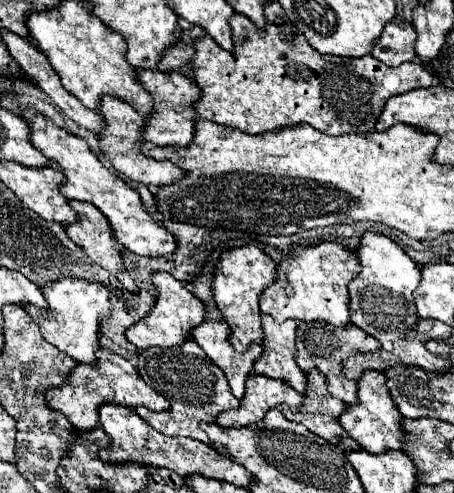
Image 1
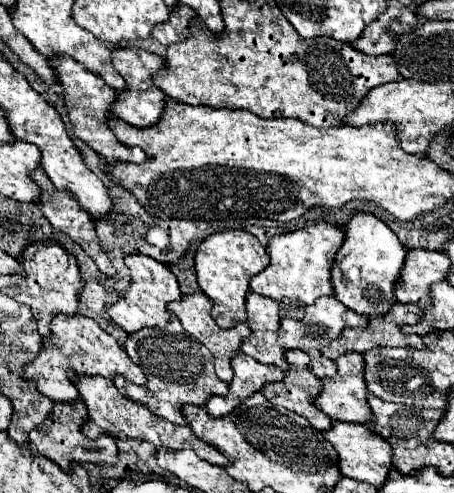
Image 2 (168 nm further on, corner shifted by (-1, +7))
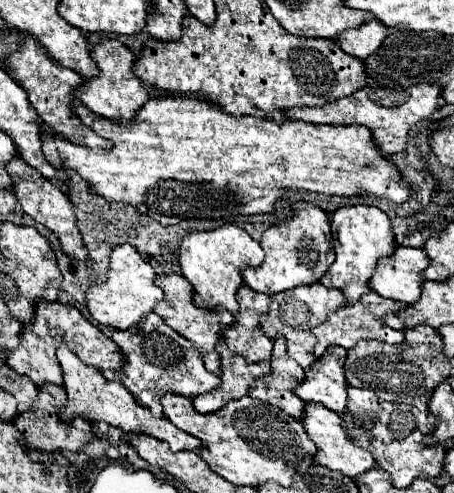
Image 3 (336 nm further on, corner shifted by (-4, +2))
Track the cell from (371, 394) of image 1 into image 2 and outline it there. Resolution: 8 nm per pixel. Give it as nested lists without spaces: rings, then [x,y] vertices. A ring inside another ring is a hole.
[[[344,353],[336,361],[336,375],[334,377],[324,377],[320,395],[314,397],[314,405],[324,411],[330,419],[338,421],[348,421],[348,423],[374,423],[372,411],[366,403],[366,383],[364,383],[364,361],[360,353]]]

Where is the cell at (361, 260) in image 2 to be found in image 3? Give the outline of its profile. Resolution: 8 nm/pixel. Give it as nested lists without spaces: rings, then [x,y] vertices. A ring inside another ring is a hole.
[[[351,206],[351,208],[339,208],[331,214],[331,230],[337,258],[325,272],[325,278],[321,278],[321,284],[327,288],[341,290],[343,296],[351,304],[355,304],[361,300],[363,294],[371,292],[369,280],[375,274],[379,260],[391,256],[397,248],[391,222],[389,216],[375,206]]]

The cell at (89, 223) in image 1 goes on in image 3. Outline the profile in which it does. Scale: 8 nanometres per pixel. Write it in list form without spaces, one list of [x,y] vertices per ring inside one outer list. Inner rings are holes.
[[[13,158],[9,162],[9,174],[13,178],[13,184],[15,184],[15,196],[17,200],[21,202],[23,210],[35,220],[35,222],[41,222],[45,224],[49,230],[53,230],[57,234],[57,238],[61,240],[63,248],[65,248],[65,254],[77,258],[77,260],[87,260],[89,252],[83,244],[83,238],[81,238],[81,230],[77,226],[77,216],[75,216],[75,206],[73,202],[67,198],[67,194],[57,188],[53,182],[45,180],[41,174],[37,174],[37,170],[33,170],[27,162],[23,162],[21,158]]]

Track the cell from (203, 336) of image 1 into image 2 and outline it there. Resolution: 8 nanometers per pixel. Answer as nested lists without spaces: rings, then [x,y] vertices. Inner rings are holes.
[[[190,293],[190,295],[182,295],[182,299],[178,299],[178,301],[172,301],[170,303],[170,311],[180,319],[180,323],[182,323],[186,333],[192,333],[200,343],[204,343],[210,349],[210,353],[214,355],[214,363],[216,363],[216,375],[222,381],[230,383],[230,379],[232,379],[230,357],[232,357],[232,353],[236,349],[240,351],[242,339],[246,339],[250,335],[250,327],[246,323],[238,323],[238,325],[234,325],[234,329],[222,331],[216,325],[216,321],[212,319],[212,315],[210,315],[210,305],[212,305],[212,301],[204,293]]]

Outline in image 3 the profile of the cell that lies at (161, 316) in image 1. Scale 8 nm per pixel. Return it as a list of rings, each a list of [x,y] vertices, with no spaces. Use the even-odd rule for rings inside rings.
[[[121,244],[111,252],[111,270],[107,282],[87,290],[87,308],[99,324],[115,330],[129,330],[141,324],[143,316],[153,312],[155,304],[165,298],[165,292],[155,284],[155,280],[157,274],[151,264],[131,244]]]

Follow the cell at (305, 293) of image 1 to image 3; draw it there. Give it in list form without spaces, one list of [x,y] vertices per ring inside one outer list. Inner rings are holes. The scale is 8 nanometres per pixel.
[[[299,202],[291,220],[283,222],[281,226],[273,226],[263,234],[261,248],[265,250],[263,266],[243,270],[243,280],[249,288],[273,296],[297,286],[315,284],[335,260],[329,216],[311,202]]]

